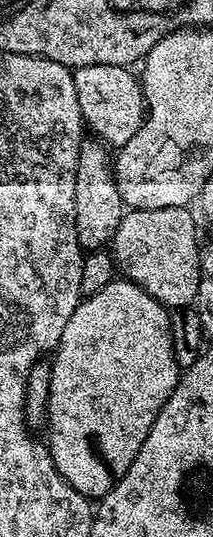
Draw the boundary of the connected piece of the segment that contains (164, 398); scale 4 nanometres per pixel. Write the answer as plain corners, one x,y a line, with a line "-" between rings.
124,277
114,279
111,285
107,285
107,289
99,289
99,293
84,296
75,309
75,313
71,313
71,321
67,321
67,329
63,329
63,337
57,342
55,354
51,359
53,368
51,369
51,393
47,420
47,432
49,431
47,455
55,461
55,469
59,469
61,476
90,501
104,499
107,492
113,488
113,484
125,476
127,469
131,469
131,461
135,461
139,449
143,449
143,441
147,441
147,433
151,433
151,425
155,425
155,417
159,417
163,405
167,405
171,393
177,387
179,368
171,345
170,329
170,308
155,301
155,297
151,297
146,291
139,289
139,285
129,282

